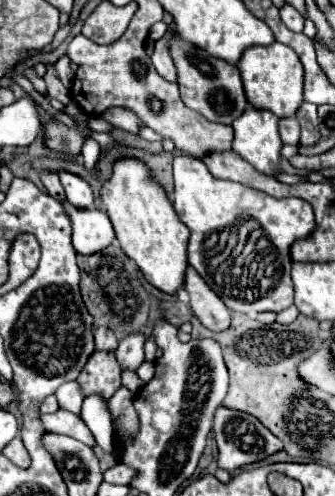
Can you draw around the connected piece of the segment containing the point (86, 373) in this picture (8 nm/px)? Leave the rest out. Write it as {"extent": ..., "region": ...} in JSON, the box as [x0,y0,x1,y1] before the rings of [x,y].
{"extent":[77,351,121,401],"region":[[[95,351],[77,377],[77,383],[83,391],[83,397],[101,395],[105,401],[113,397],[113,393],[121,387],[121,369],[117,365],[115,353]]]}

